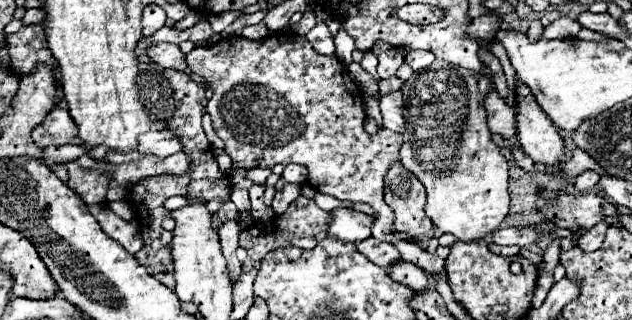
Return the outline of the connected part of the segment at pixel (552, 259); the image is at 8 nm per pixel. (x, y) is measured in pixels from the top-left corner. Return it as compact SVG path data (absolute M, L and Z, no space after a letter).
M552 241L550 247L544 251L544 261L540 267L540 273L552 273L558 265L558 251L560 251L560 243Z

